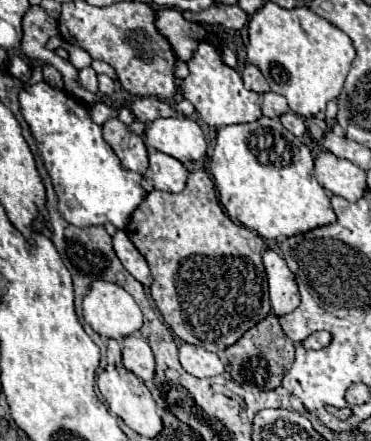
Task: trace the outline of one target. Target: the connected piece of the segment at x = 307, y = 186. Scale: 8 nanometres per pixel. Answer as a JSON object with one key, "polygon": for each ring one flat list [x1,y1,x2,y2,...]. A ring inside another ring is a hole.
{"polygon":[[266,116,250,124,220,128,210,158,210,172,228,216,262,238,288,238,336,222,330,198,312,170,312,152,278,118]]}

